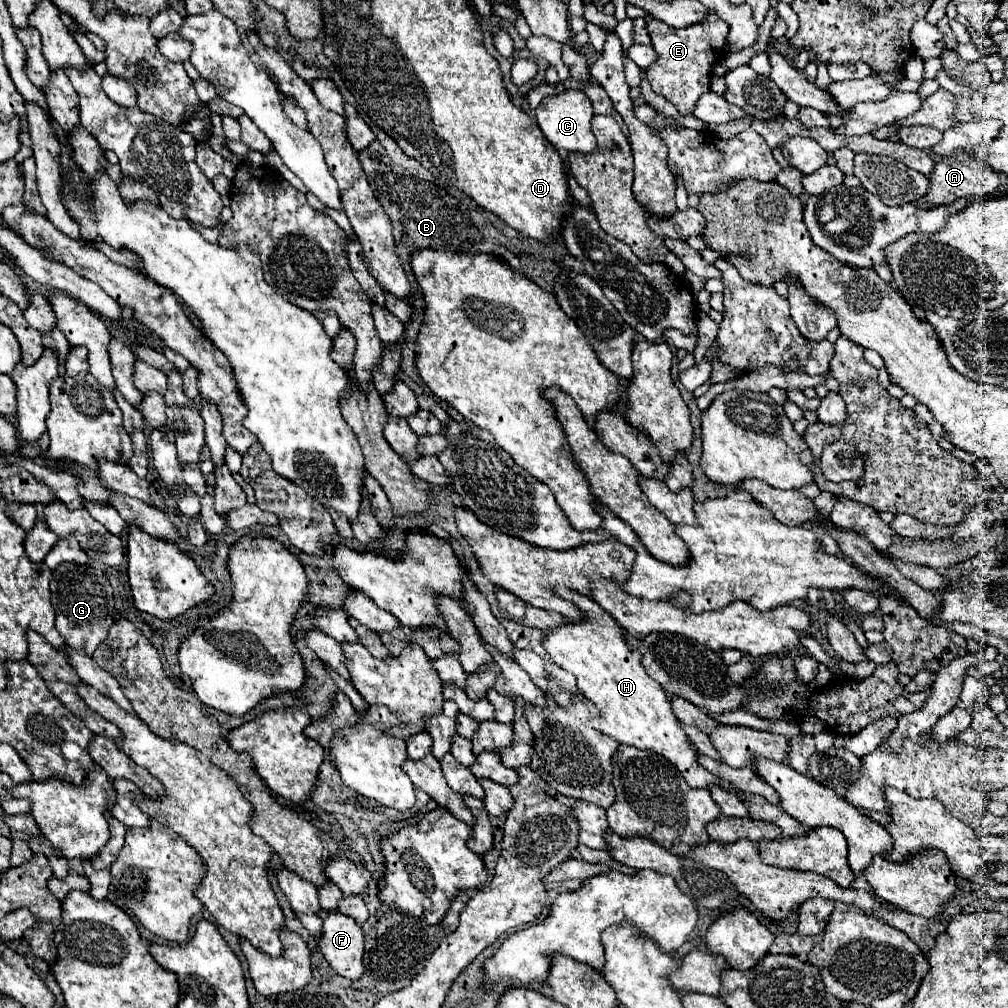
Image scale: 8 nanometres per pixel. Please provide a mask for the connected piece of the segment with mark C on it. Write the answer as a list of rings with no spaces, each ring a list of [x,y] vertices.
[[[561,90],[553,96],[543,98],[535,110],[535,118],[545,138],[557,150],[567,150],[567,152],[593,152],[595,150],[595,136],[591,132],[593,106],[587,94],[583,94],[581,90]]]

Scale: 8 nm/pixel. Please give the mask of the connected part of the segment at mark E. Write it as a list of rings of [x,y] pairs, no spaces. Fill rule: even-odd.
[[[713,10],[707,12],[705,22],[679,28],[675,30],[673,26],[667,26],[665,22],[647,16],[647,28],[651,36],[651,44],[657,52],[655,64],[647,68],[647,78],[655,94],[665,96],[669,102],[675,104],[679,114],[689,116],[693,114],[693,104],[697,104],[699,96],[709,90],[709,74],[711,66],[717,64],[717,60],[723,60],[725,52],[725,38],[729,34],[729,24],[721,20]]]

